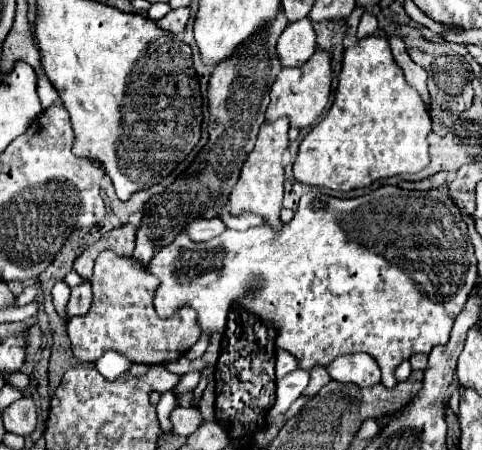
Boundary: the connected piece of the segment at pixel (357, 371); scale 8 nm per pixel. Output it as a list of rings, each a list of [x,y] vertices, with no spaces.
[[[369,353],[341,355],[329,363],[329,373],[337,381],[357,383],[361,387],[373,387],[381,383],[381,367]]]

